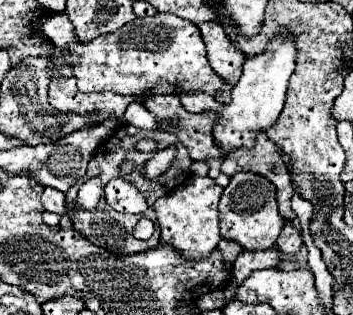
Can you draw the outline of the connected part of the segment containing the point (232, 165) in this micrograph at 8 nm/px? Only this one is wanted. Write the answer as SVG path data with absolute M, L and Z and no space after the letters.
M258 133L256 139L256 147L252 151L232 151L230 155L226 155L226 159L222 161L222 173L232 177L240 171L252 171L258 175L266 175L266 179L276 187L276 199L278 199L278 211L280 215L290 221L294 227L300 227L298 217L294 215L292 207L290 207L290 199L294 195L292 191L292 183L290 183L290 173L282 161L282 155L278 151L278 147L266 137L266 133Z

